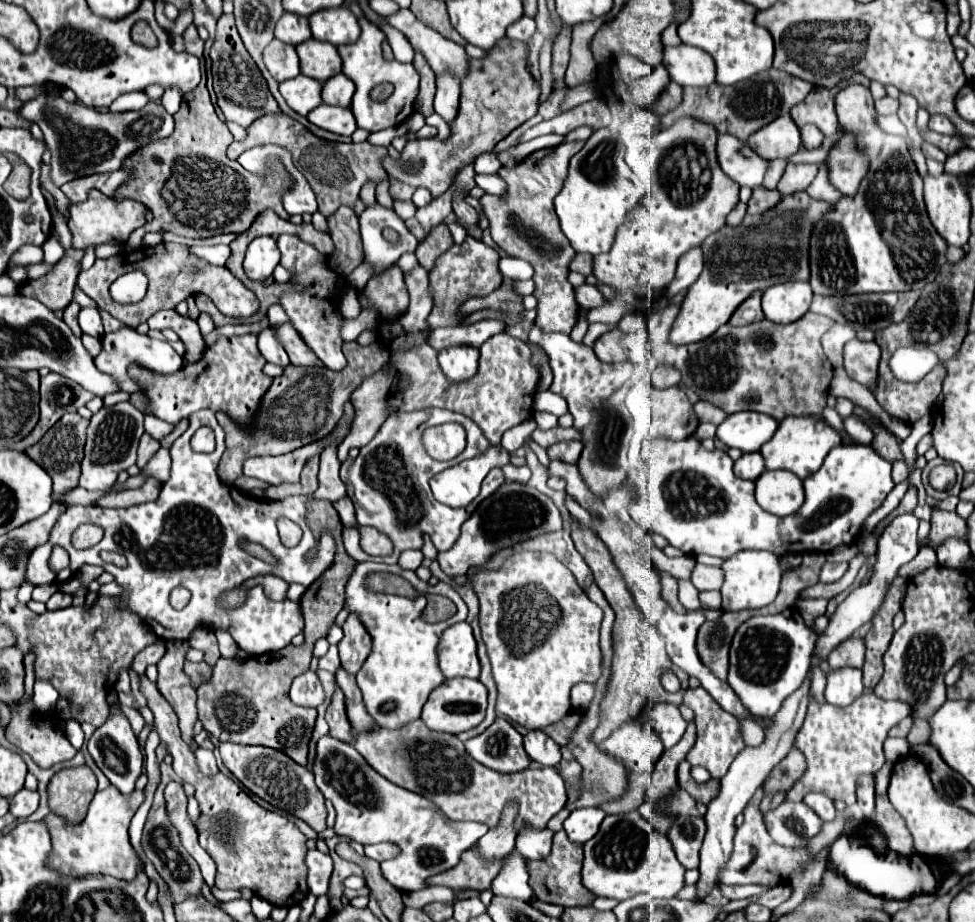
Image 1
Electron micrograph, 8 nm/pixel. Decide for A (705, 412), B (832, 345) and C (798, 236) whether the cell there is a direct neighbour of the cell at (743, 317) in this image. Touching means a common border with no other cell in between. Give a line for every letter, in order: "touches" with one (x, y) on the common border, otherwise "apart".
A: apart
B: apart
C: touches (742, 302)

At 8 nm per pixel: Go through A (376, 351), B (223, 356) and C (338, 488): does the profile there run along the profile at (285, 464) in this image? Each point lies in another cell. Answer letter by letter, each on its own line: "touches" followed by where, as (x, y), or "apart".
A: touches (280, 454)
B: apart
C: touches (325, 447)

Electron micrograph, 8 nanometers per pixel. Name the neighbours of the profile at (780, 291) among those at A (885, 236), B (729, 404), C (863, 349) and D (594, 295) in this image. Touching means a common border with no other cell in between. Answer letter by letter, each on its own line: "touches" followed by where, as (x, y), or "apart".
A: touches (810, 287)
B: touches (785, 323)
C: apart
D: apart

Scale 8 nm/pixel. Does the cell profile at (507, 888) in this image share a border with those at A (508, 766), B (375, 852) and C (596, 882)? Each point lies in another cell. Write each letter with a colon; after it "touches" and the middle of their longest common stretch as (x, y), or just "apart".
A: apart
B: apart
C: apart

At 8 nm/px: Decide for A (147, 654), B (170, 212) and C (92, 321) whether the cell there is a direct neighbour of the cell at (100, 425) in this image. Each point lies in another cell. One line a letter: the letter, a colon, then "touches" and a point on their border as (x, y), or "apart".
A: apart
B: apart
C: apart

